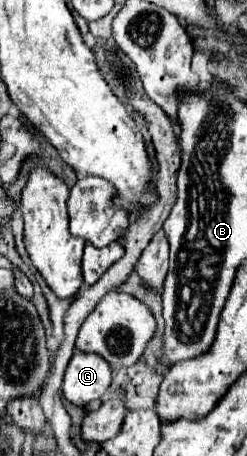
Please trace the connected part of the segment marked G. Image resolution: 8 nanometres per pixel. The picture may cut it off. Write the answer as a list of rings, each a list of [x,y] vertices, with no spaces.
[[[75,351],[63,381],[63,397],[75,405],[87,405],[103,397],[111,383],[111,367],[97,353],[81,353]]]

